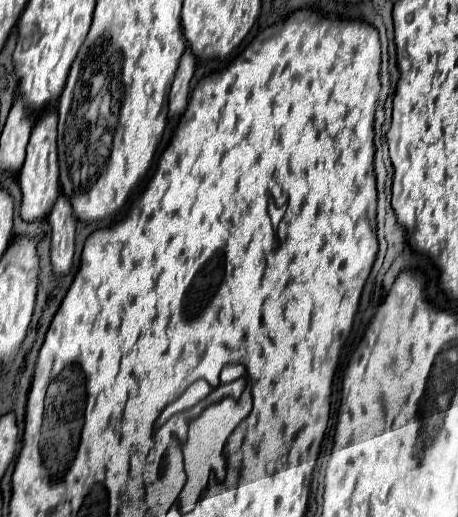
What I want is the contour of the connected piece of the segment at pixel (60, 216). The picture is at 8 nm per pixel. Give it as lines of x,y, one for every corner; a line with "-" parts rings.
59,195
51,213
47,215
51,225
51,263
55,275
65,275
71,269
75,253
75,217
71,203
65,195

